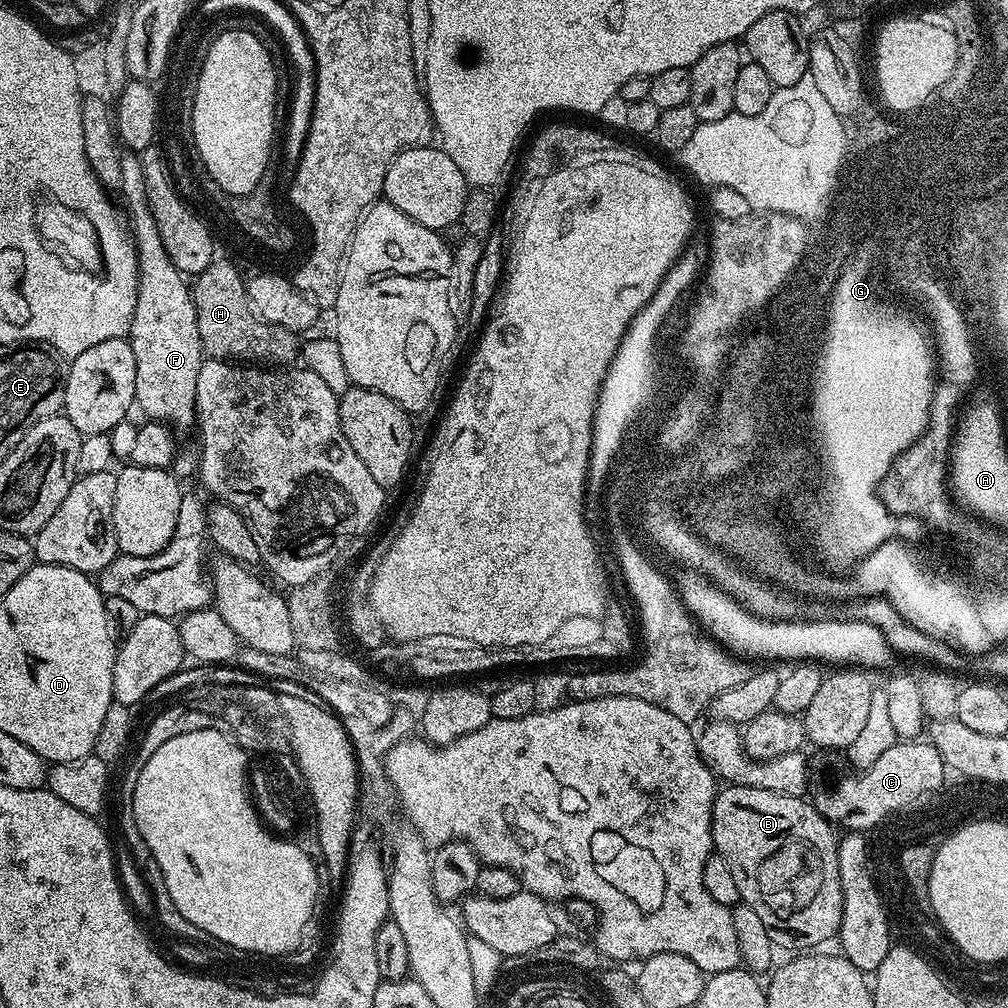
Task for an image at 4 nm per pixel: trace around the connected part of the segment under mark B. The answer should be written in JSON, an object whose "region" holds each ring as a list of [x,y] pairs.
{"region":[[[728,784],[721,787],[712,803],[712,847],[715,855],[726,858],[726,866],[734,873],[734,883],[738,885],[738,894],[746,906],[753,908],[766,925],[766,934],[770,934],[773,945],[780,948],[796,948],[792,950],[816,950],[819,944],[835,937],[840,931],[842,922],[842,882],[838,874],[838,832],[837,829],[816,809],[815,803],[809,802],[804,796],[778,794],[774,790],[762,790],[754,786]]]}

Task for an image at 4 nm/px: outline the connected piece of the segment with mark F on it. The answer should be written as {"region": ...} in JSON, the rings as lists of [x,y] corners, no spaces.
{"region":[[[128,150],[121,155],[122,178],[119,193],[124,194],[124,202],[128,206],[127,217],[130,220],[130,235],[134,241],[137,254],[137,296],[132,326],[126,336],[134,350],[134,370],[136,371],[136,404],[145,412],[149,421],[166,424],[173,430],[197,427],[196,395],[198,394],[198,370],[206,357],[204,347],[198,334],[198,314],[194,306],[194,298],[189,281],[184,273],[170,262],[170,254],[166,254],[166,246],[162,246],[162,234],[158,234],[156,213],[152,211],[152,202],[148,195],[146,182],[146,165],[140,161],[137,153]]]}

